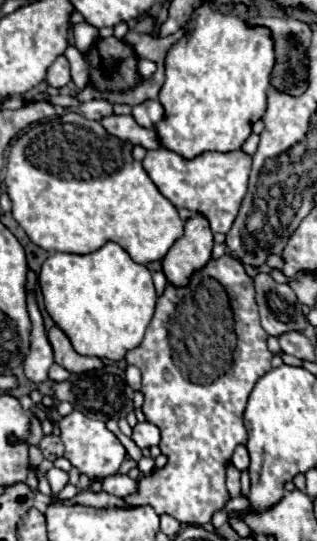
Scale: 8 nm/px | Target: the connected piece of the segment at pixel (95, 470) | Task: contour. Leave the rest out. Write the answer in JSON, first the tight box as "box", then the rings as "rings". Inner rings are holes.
{"box":[57,410,127,478],"rings":[[[73,410],[69,416],[61,418],[57,422],[59,430],[61,430],[61,440],[65,444],[65,458],[83,474],[87,474],[89,478],[97,478],[97,476],[111,476],[117,472],[117,468],[121,466],[121,462],[125,460],[127,450],[123,448],[123,444],[115,438],[115,434],[111,434],[103,422],[99,420],[91,420],[87,416],[83,416],[81,412]]]}

